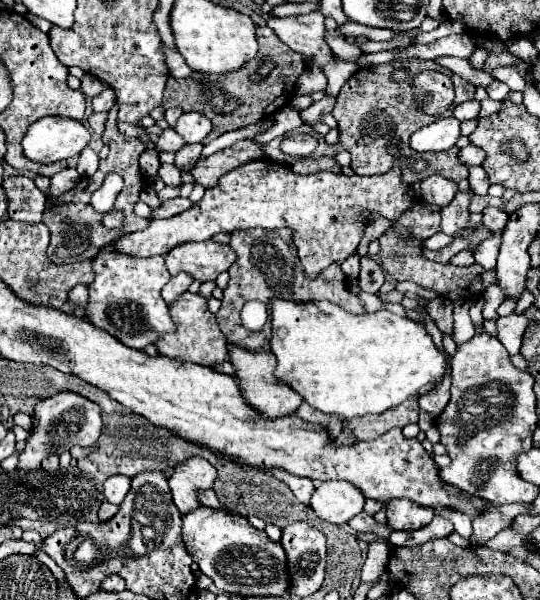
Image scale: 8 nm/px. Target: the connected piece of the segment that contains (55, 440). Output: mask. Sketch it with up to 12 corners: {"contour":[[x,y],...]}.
{"contour":[[65,390],[37,400],[19,452],[27,480],[51,454],[99,440],[101,408]]}

